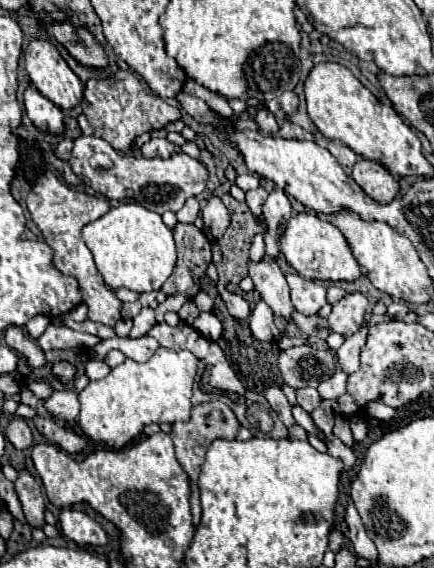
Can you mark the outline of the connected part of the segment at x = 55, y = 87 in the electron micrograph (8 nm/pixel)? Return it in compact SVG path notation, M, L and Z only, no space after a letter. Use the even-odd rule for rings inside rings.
M34 39L24 53L24 61L30 83L54 105L72 109L80 103L84 85L50 41Z

